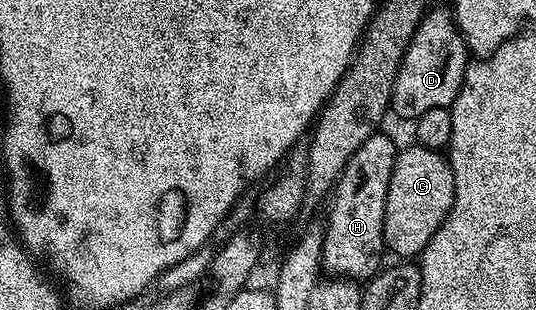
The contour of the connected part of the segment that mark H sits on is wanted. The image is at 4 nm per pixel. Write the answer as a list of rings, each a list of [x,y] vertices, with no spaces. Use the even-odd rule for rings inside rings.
[[[379,132],[368,136],[368,140],[364,140],[364,144],[360,144],[360,148],[356,148],[348,160],[344,172],[334,185],[329,199],[330,215],[324,221],[322,231],[324,248],[321,269],[327,275],[369,280],[383,265],[382,225],[388,200],[388,184],[392,180],[392,168],[398,159],[399,149],[399,143],[394,143],[385,132]]]

